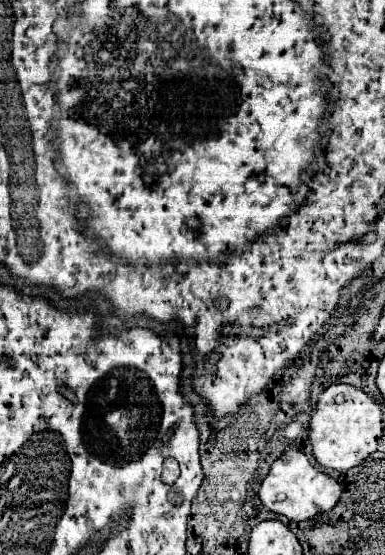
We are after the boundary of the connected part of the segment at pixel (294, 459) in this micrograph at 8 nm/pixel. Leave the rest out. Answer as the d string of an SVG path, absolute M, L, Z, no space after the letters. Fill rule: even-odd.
M290 446L270 468L268 476L262 480L262 486L260 486L260 500L262 504L276 512L276 514L282 514L286 516L288 520L292 522L304 522L304 520L310 520L314 518L316 514L320 512L328 512L336 506L336 502L340 500L340 484L330 478L328 474L316 470L306 454L296 448L296 446Z

